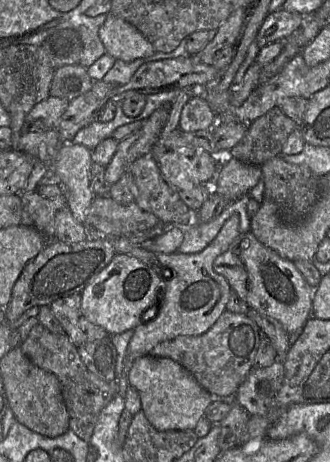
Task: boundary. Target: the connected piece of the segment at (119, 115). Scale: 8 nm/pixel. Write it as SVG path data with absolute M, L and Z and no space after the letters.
M116 102L117 109L115 116L111 121L100 122L94 120L82 129L80 129L73 138L73 144L83 145L90 150L93 150L104 139L112 137L113 132L120 126L135 122L135 117L129 117L122 110L122 102Z

